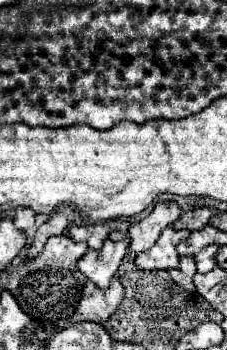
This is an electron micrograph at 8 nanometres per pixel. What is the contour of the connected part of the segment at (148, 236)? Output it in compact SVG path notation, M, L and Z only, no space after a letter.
M173 201L157 203L143 221L133 223L129 227L129 231L127 231L127 237L131 239L129 251L133 251L133 253L147 251L157 241L161 231L167 225L173 225L179 219L179 215L181 215L181 209L177 203L173 203Z

